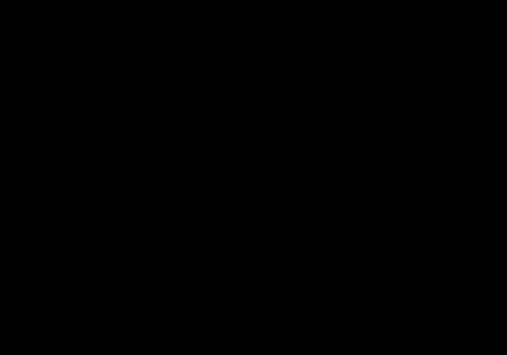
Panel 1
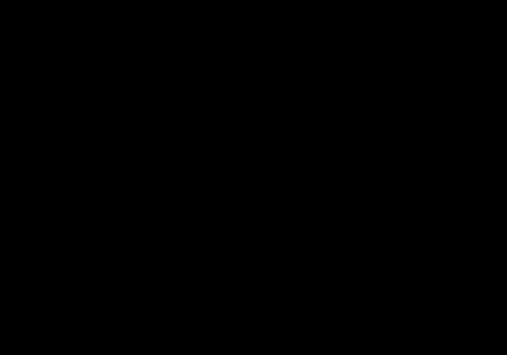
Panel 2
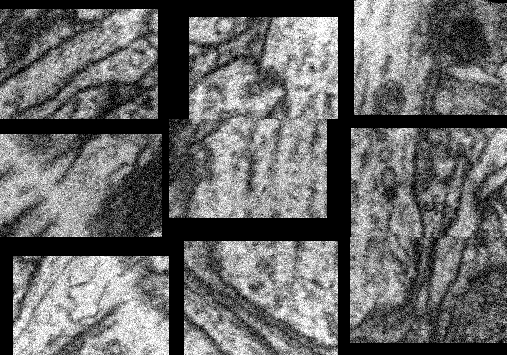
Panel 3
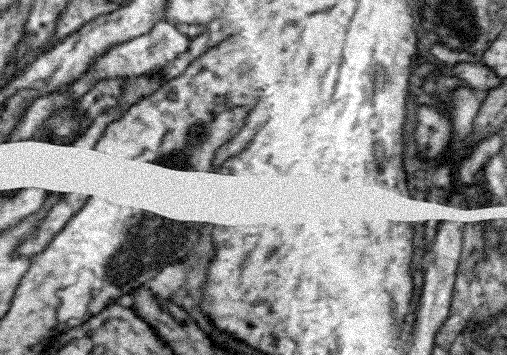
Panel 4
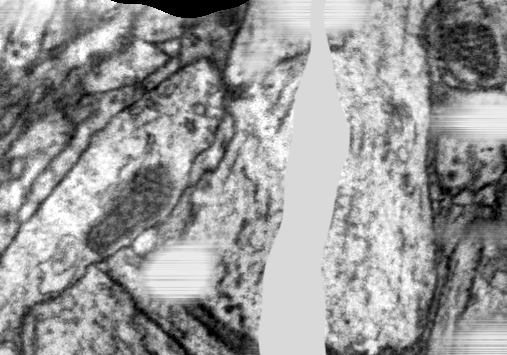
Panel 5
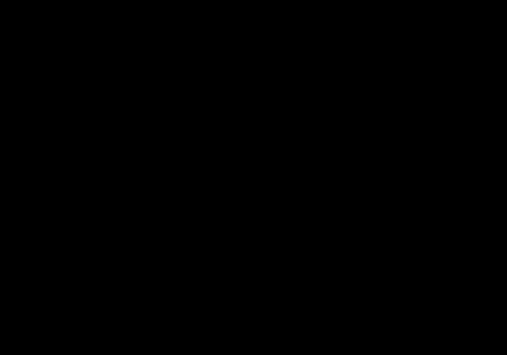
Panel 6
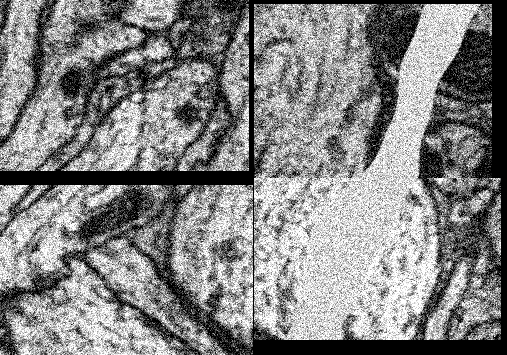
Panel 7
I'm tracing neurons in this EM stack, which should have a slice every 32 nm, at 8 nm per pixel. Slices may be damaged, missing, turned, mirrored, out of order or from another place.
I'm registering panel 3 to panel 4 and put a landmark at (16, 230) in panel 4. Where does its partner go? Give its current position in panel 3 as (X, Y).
(10, 222)

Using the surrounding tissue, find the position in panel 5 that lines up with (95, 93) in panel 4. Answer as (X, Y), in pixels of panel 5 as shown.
(76, 106)

